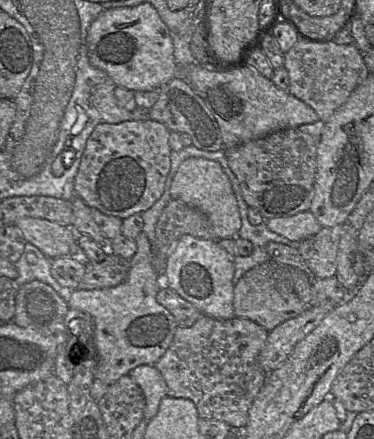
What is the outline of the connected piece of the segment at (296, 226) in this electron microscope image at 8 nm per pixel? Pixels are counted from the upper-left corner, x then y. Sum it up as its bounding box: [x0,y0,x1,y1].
[266,210,323,241]

